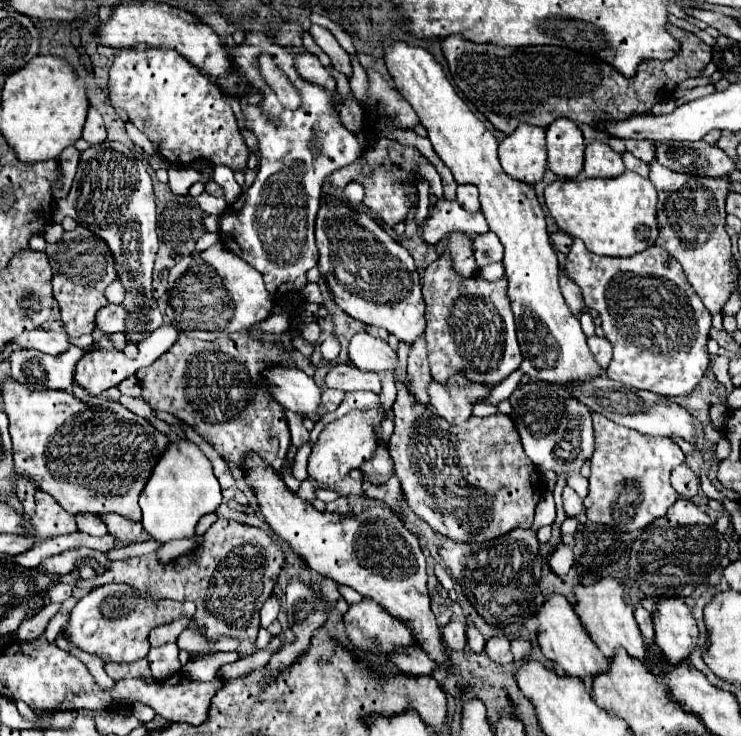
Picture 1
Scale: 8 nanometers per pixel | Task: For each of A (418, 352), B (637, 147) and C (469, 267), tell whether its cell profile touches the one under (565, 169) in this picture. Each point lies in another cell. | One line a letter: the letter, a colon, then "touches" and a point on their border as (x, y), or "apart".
A: apart
B: apart
C: apart

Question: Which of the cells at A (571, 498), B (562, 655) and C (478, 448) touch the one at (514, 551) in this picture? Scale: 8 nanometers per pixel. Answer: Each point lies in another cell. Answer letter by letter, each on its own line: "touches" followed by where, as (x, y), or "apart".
A: apart
B: touches (538, 607)
C: touches (484, 541)

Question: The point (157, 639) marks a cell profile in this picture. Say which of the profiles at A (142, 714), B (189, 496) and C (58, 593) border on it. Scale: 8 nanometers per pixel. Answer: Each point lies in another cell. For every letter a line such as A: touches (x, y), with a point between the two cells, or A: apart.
A: apart
B: apart
C: apart

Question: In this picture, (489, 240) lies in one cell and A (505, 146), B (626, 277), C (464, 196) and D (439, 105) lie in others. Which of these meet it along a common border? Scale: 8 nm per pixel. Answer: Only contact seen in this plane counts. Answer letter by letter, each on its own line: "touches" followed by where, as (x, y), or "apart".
A: apart
B: apart
C: apart
D: touches (500, 242)

